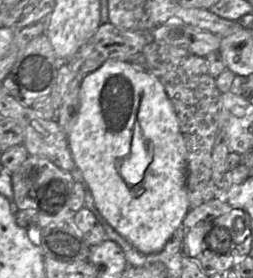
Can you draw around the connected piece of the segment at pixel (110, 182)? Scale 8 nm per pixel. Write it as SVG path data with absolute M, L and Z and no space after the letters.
M108 60L80 83L79 101L78 117L68 135L69 148L79 172L79 179L83 180L91 191L95 205L102 216L122 237L144 254L160 252L175 231L182 226L183 220L190 210L187 192L187 148L174 106L166 94L164 86L148 70L138 69L127 61Z

